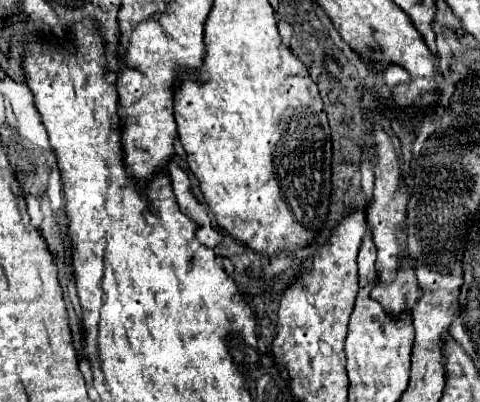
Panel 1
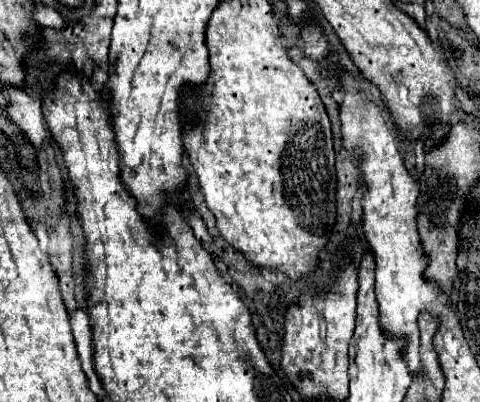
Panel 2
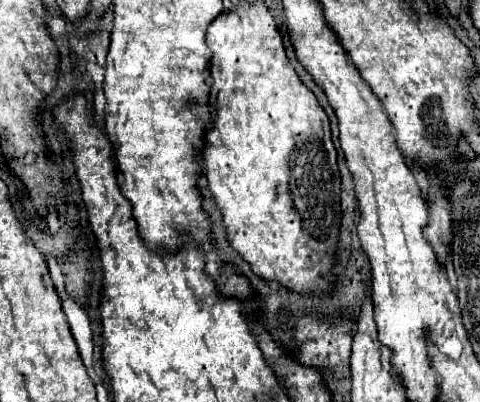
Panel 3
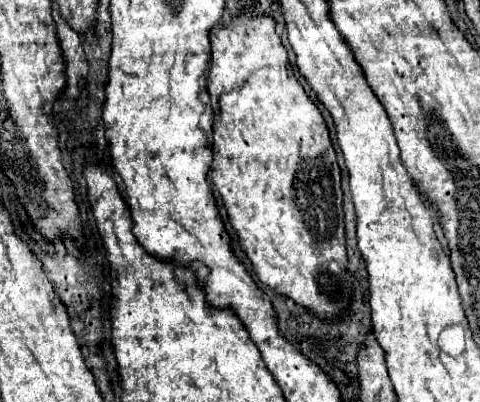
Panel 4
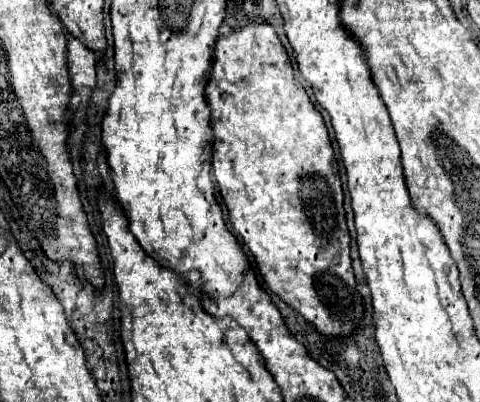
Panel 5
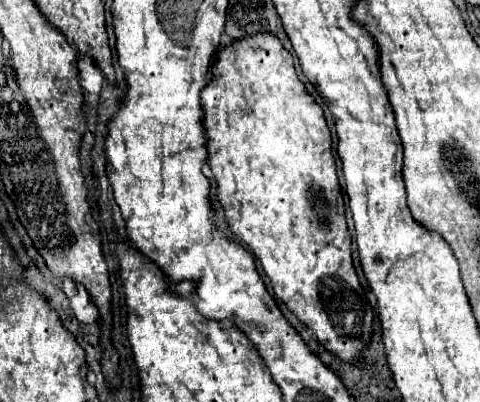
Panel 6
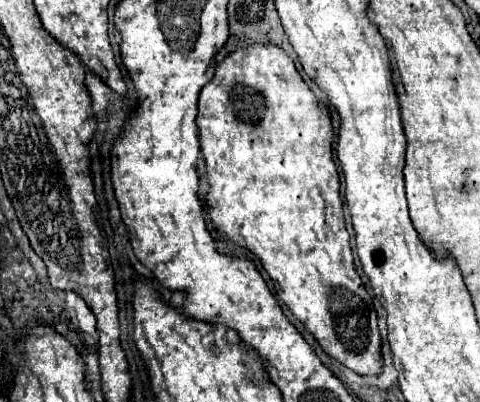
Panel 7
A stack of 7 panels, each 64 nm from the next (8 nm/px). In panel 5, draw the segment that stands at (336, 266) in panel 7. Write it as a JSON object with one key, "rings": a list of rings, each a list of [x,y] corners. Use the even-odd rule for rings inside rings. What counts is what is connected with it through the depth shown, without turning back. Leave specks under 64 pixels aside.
{"rings":[[[266,22],[250,26],[250,28],[236,28],[230,30],[224,36],[218,36],[216,46],[214,46],[214,55],[212,68],[210,70],[210,80],[206,84],[206,98],[212,108],[212,128],[214,128],[214,180],[220,188],[220,196],[228,208],[228,220],[234,226],[234,232],[242,238],[242,242],[248,246],[252,252],[256,266],[260,270],[260,276],[264,278],[264,284],[278,294],[288,306],[298,310],[308,322],[312,322],[318,332],[324,336],[348,336],[364,316],[362,308],[362,298],[356,290],[356,280],[352,272],[352,260],[350,260],[350,236],[346,228],[346,218],[344,218],[344,208],[342,208],[342,186],[340,186],[340,176],[338,176],[338,162],[334,158],[334,150],[328,138],[326,124],[320,116],[320,112],[314,108],[310,102],[306,90],[294,80],[294,70],[292,64],[288,64],[288,54],[274,32],[274,28]]]}

